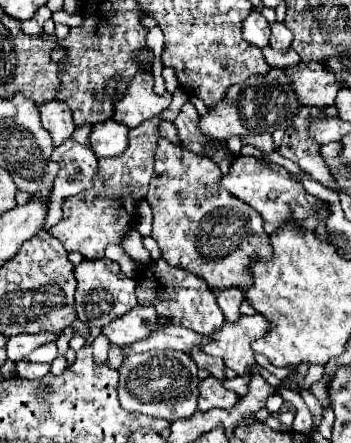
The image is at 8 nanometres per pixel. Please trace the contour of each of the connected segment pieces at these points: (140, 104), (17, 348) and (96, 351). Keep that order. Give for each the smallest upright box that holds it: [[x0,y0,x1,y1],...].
[[113,74,172,128],[7,334,57,362],[92,333,109,364]]

